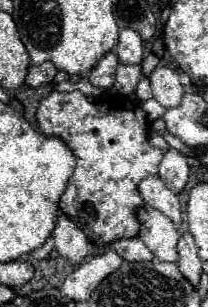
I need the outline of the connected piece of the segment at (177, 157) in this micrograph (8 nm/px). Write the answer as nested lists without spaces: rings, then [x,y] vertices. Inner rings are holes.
[[[168,147],[164,149],[164,157],[158,165],[158,177],[172,189],[172,191],[182,191],[186,181],[188,181],[188,163],[186,163],[186,157]]]

